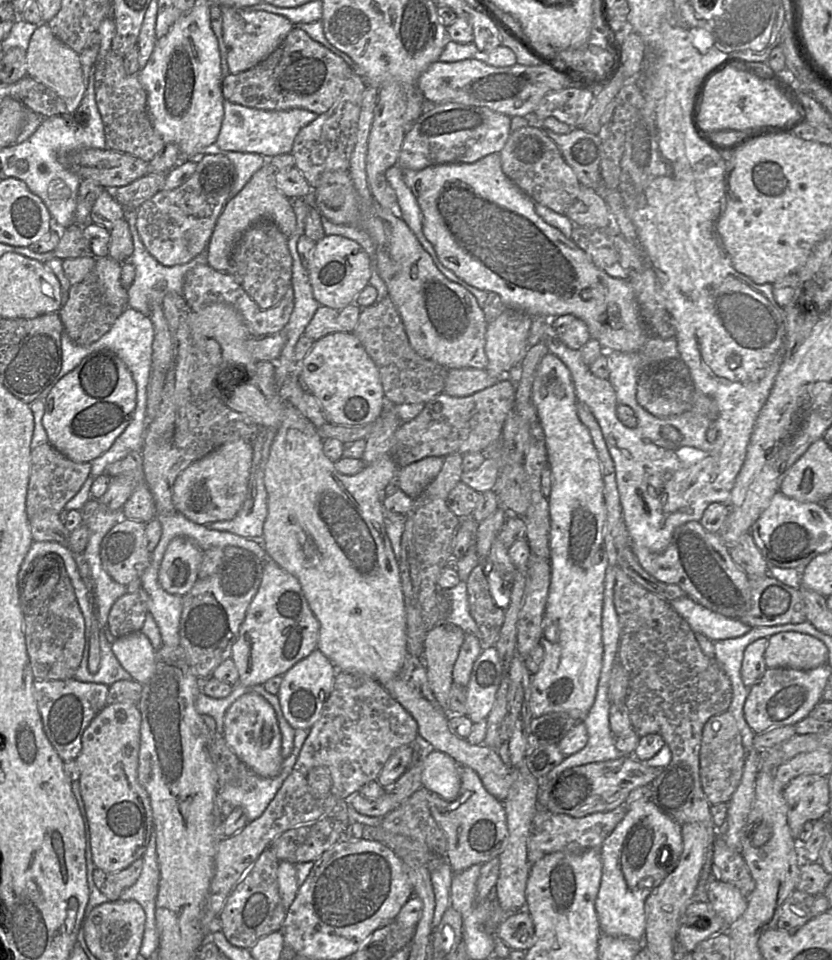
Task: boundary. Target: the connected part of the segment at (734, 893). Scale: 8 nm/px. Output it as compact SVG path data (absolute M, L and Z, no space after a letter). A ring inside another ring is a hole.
M714 877L708 883L708 902L725 921L727 927L733 924L747 908L747 899L737 887Z

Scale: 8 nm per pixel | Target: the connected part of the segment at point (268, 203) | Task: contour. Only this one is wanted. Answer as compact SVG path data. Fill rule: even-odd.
M266 160L247 184L223 207L206 248L207 262L219 272L228 272L233 251L245 231L258 221L269 221L289 238L296 229L296 215L288 197L275 185L276 169Z

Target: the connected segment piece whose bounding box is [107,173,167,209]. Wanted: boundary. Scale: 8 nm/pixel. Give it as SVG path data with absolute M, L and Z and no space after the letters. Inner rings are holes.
M146 173L122 187L111 187L109 195L125 209L136 209L162 189L167 173Z

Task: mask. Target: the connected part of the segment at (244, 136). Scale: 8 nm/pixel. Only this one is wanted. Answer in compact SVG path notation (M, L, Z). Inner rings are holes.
M223 101L223 119L213 147L222 152L237 151L258 153L267 159L283 153L291 153L294 139L300 129L315 120L318 114L304 109L269 111L245 107Z

